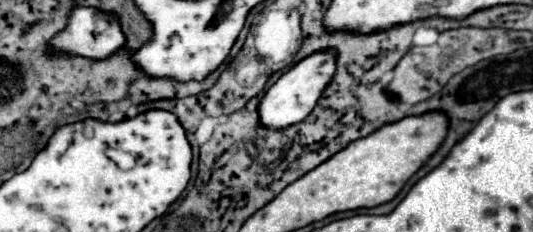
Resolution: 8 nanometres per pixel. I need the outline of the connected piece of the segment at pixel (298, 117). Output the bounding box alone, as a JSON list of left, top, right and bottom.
[257,50,335,130]

